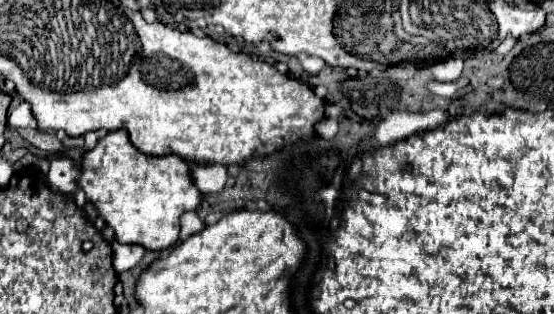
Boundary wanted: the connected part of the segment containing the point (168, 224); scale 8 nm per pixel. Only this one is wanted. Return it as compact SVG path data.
M125 129L107 133L93 149L83 153L77 185L83 189L87 201L93 203L97 217L113 229L115 241L141 245L147 251L171 247L179 237L181 213L197 209L201 201L185 159L145 155L131 145Z

